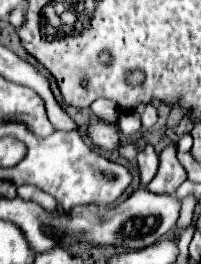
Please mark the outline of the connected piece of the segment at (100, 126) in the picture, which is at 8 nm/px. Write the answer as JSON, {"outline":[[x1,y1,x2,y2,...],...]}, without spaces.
{"outline":[[101,118,91,120,89,138,93,140,95,146,99,146,103,150,113,150,113,148,119,146,119,136,117,136,115,126,107,120,101,120]]}

